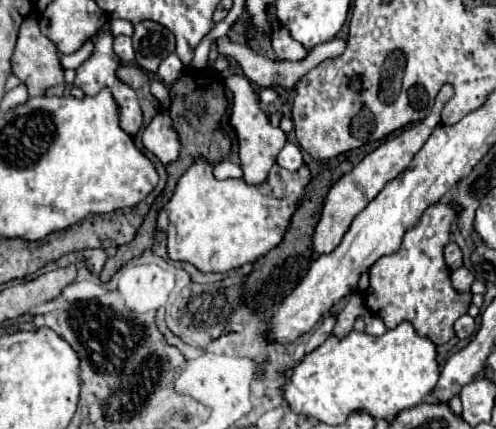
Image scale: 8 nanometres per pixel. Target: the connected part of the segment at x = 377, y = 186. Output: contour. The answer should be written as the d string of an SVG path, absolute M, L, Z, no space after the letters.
M444 85L444 87L438 91L438 95L436 95L436 103L434 103L434 107L432 107L432 113L430 113L424 121L412 125L412 129L404 129L398 137L392 137L390 141L382 143L378 149L374 149L372 153L368 153L350 173L342 175L342 177L330 187L330 191L328 191L324 203L322 203L320 221L316 223L314 235L312 235L312 247L314 247L314 251L312 251L312 261L314 261L316 257L320 257L320 255L324 255L324 253L330 253L332 249L336 249L336 245L340 245L344 233L348 231L352 219L370 203L370 197L374 199L374 197L384 189L384 185L386 185L388 181L392 181L394 177L398 177L398 175L410 165L410 161L412 161L414 155L422 149L422 145L426 143L426 139L430 137L430 133L434 131L434 127L440 123L440 111L442 111L442 107L448 103L448 99L450 99L452 95L454 95L452 85Z

